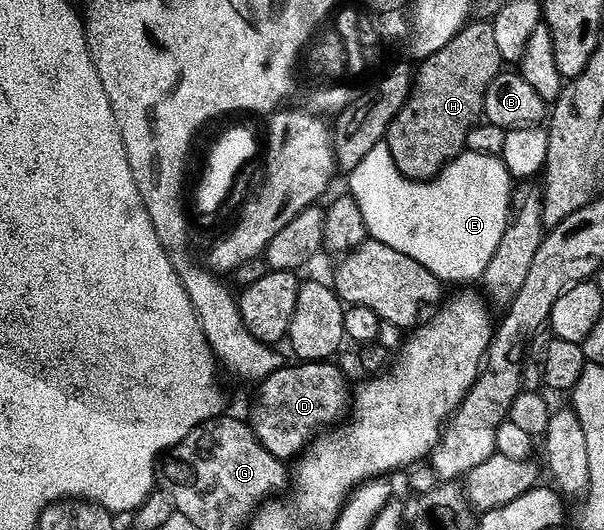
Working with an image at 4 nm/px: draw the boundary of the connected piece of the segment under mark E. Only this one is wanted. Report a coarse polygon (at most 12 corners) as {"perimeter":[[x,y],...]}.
{"perimeter":[[386,142],[349,172],[368,236],[447,285],[482,276],[509,222],[502,158],[408,179]]}

